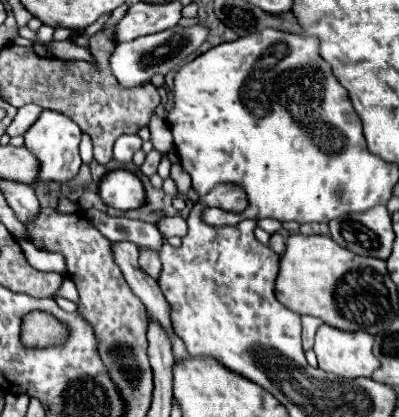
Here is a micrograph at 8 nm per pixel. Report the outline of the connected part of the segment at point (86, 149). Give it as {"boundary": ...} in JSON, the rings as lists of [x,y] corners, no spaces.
{"boundary":[[[82,136],[82,142],[80,142],[80,156],[82,156],[82,162],[84,164],[90,164],[94,160],[94,154],[92,154],[92,140],[88,136]]]}

